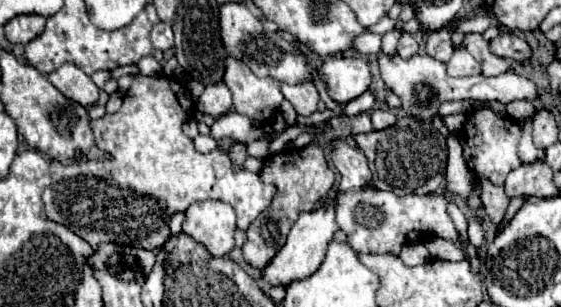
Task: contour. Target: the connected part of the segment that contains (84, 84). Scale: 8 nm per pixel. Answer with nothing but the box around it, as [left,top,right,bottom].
[49,64,99,108]

